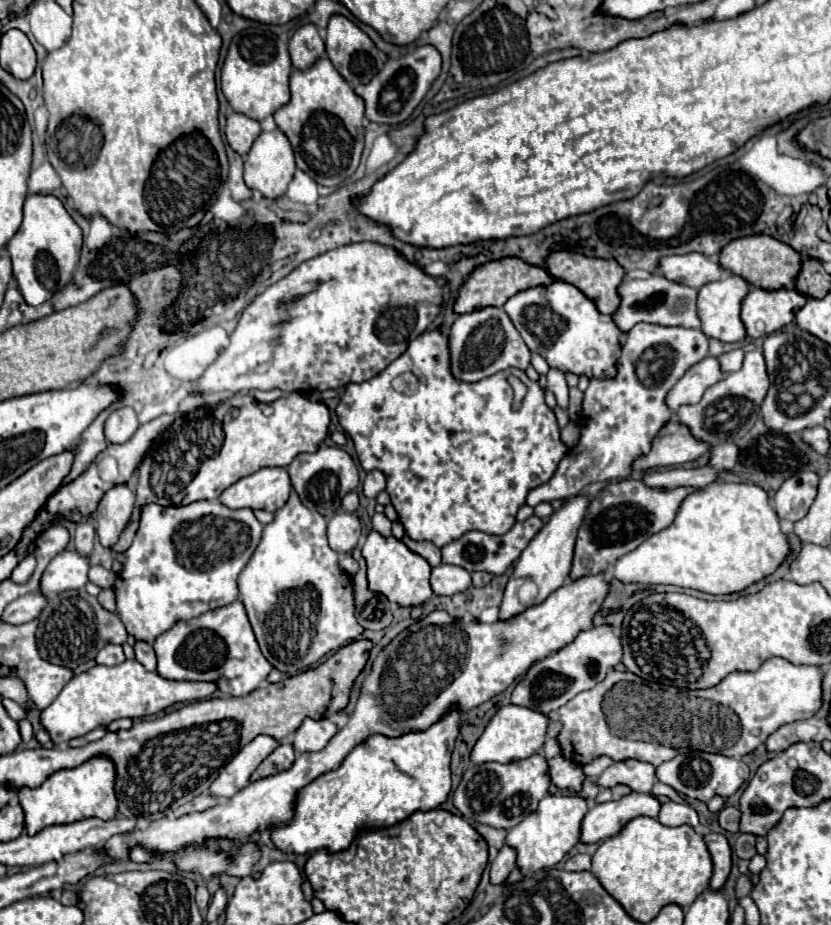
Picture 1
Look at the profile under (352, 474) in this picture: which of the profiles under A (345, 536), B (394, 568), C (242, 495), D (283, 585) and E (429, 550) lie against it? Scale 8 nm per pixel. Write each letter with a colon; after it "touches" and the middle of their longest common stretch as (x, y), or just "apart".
A: touches (334, 513)
B: apart
C: touches (289, 476)
D: touches (306, 505)
E: apart

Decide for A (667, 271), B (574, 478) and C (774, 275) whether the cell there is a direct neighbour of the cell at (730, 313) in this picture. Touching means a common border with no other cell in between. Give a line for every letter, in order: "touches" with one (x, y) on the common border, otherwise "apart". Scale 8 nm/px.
A: touches (712, 281)
B: touches (703, 333)
C: touches (739, 276)

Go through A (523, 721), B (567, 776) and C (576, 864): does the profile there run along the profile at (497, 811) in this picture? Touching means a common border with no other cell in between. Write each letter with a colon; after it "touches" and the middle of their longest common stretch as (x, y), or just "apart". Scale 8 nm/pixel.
A: touches (505, 762)
B: touches (548, 775)
C: apart

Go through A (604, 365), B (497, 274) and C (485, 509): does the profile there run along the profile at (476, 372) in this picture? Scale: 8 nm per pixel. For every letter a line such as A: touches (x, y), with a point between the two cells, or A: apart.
A: touches (517, 330)
B: touches (481, 308)
C: touches (477, 380)

